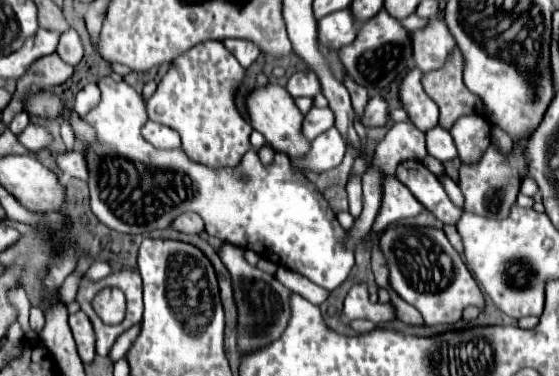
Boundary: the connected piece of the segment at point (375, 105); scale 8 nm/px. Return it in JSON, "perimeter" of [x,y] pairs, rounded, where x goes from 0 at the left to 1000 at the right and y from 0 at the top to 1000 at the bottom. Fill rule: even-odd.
{"perimeter":[[[671,253],[660,274],[657,274],[657,290],[653,290],[653,311],[646,316],[646,327],[653,338],[682,338],[682,332],[692,332],[699,322],[696,311],[696,279],[692,279],[692,263],[685,253]]]}

